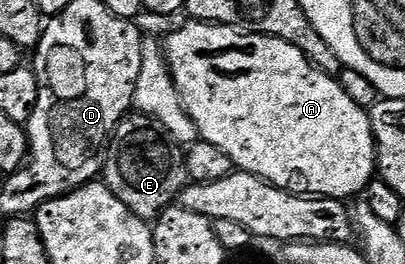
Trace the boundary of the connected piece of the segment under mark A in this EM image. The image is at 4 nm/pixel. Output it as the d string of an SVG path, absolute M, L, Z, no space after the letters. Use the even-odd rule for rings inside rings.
M188 20L188 23L181 30L176 30L169 36L168 50L170 66L174 71L184 109L194 120L197 135L203 141L222 148L226 152L226 156L230 156L233 163L241 171L257 174L259 178L265 178L270 185L277 186L280 190L289 190L292 194L339 198L341 200L349 200L348 198L354 197L355 194L363 195L369 184L377 177L376 136L372 131L372 119L369 111L365 107L359 106L345 92L343 85L337 79L335 82L330 75L323 74L323 72L328 72L321 69L319 65L316 65L317 67L312 66L313 59L294 44L290 44L281 38L271 38L268 34L241 32L237 27L227 24L209 24L199 20Z

